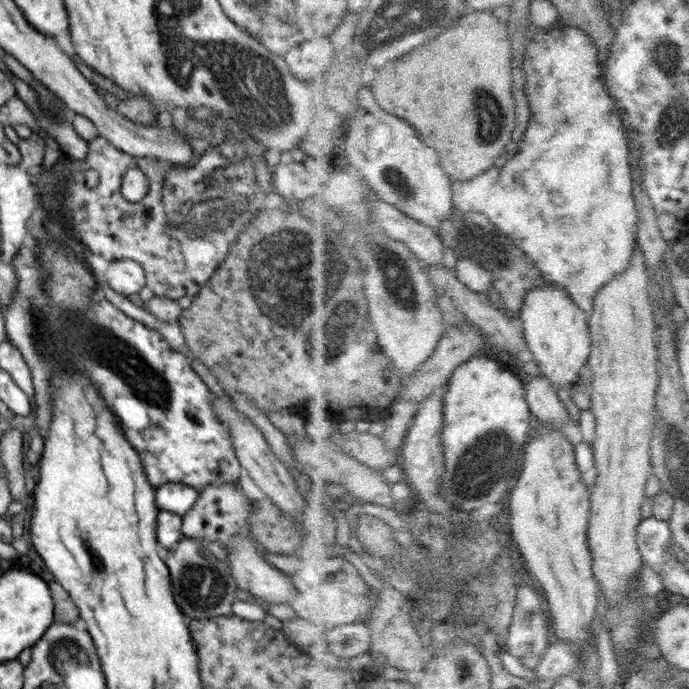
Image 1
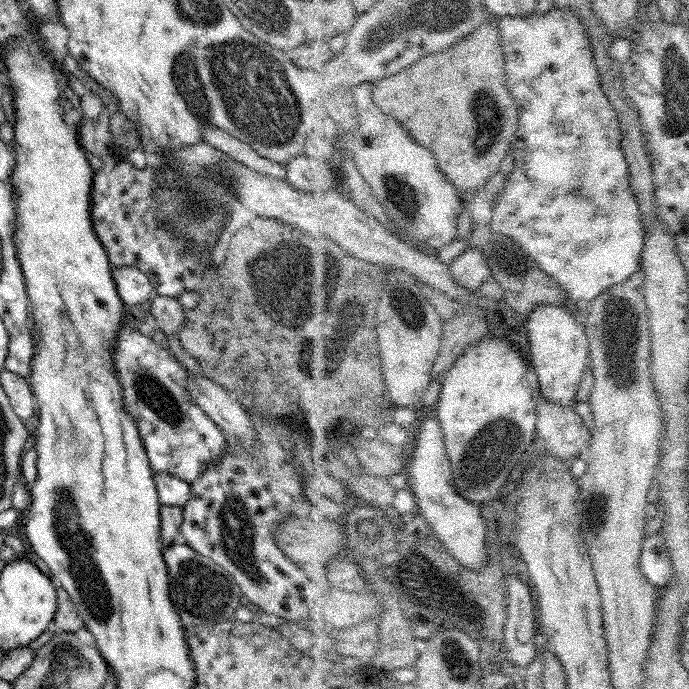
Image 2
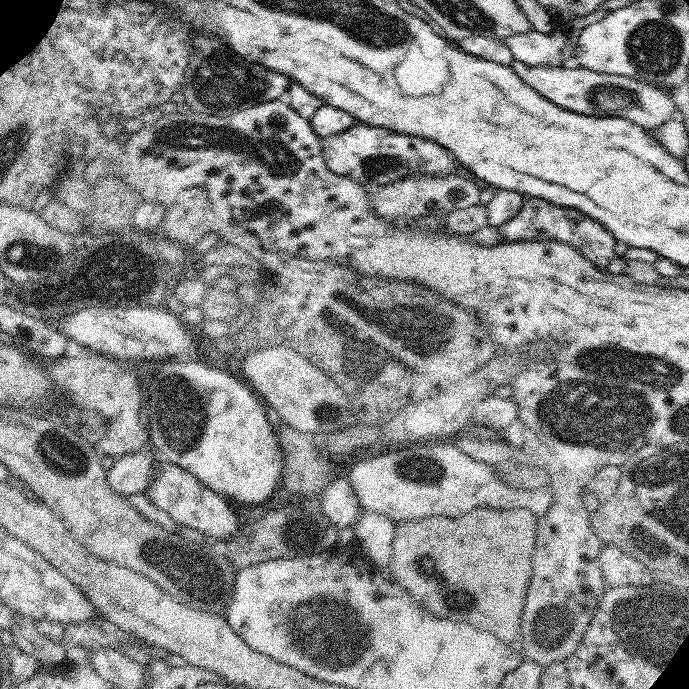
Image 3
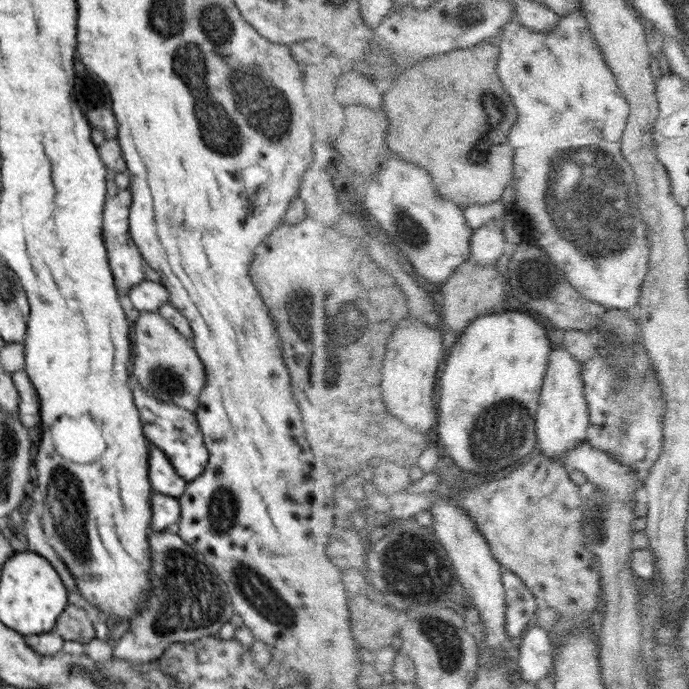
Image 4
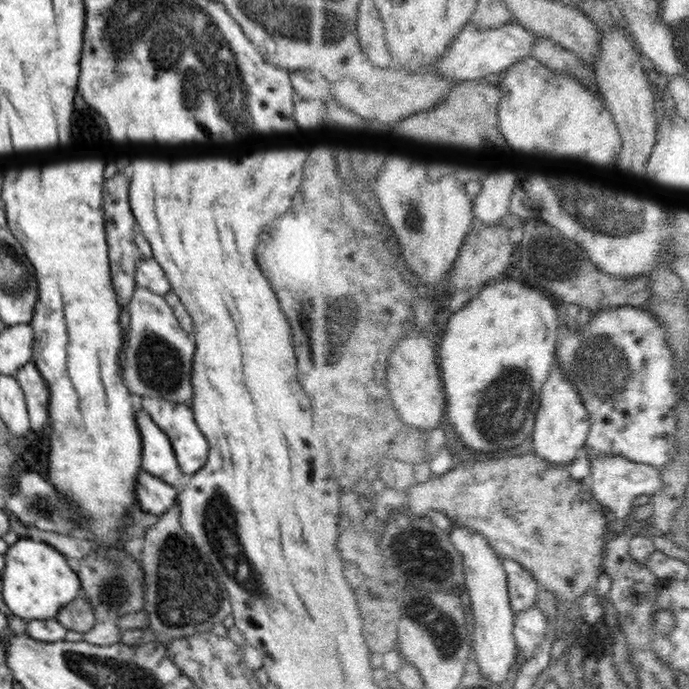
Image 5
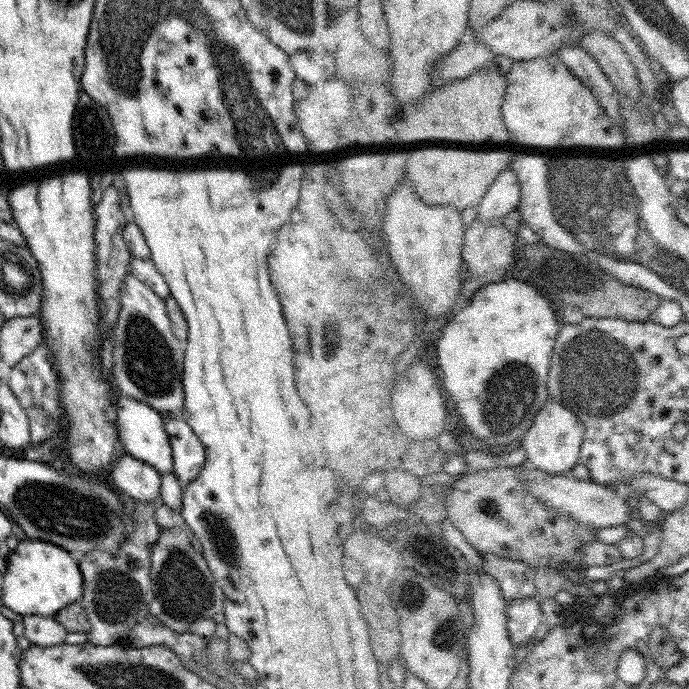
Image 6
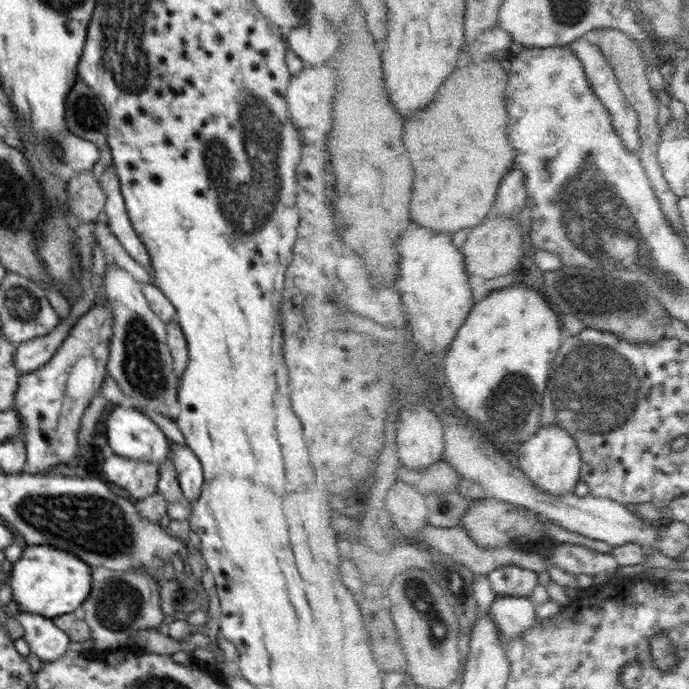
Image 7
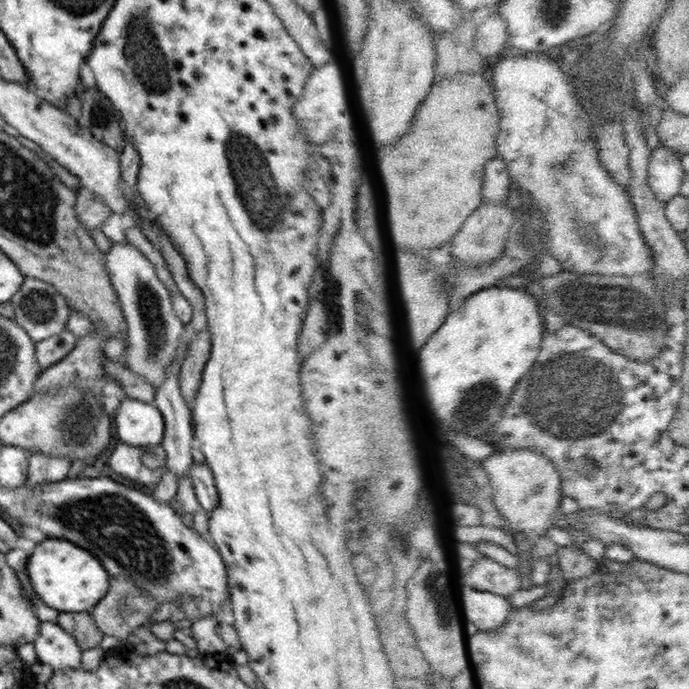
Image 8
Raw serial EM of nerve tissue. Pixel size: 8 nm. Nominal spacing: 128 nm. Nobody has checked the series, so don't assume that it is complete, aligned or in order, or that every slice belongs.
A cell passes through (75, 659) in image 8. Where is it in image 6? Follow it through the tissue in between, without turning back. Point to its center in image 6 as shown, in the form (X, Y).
(47, 631)

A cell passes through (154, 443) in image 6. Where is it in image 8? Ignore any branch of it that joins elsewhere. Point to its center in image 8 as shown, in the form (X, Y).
(138, 424)

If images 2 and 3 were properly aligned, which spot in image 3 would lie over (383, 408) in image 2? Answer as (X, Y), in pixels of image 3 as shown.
(270, 340)

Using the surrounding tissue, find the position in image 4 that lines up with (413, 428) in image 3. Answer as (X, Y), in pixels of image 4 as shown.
(374, 240)

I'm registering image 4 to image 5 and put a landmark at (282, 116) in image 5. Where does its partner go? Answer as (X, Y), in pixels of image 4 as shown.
(284, 82)

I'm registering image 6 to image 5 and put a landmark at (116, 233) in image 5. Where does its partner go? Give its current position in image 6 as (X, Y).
(113, 232)

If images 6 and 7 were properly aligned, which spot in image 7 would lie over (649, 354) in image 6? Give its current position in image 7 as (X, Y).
(650, 367)

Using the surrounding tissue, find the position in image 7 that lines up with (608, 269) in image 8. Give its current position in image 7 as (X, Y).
(624, 265)

